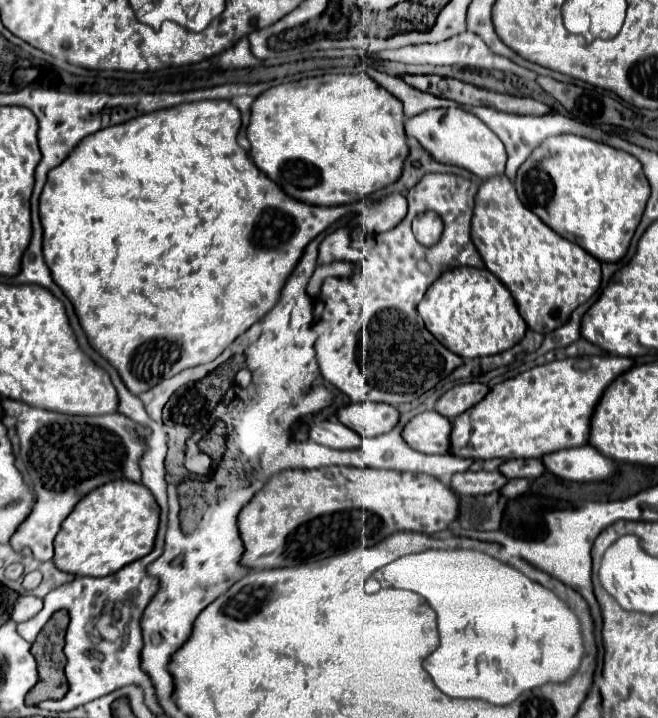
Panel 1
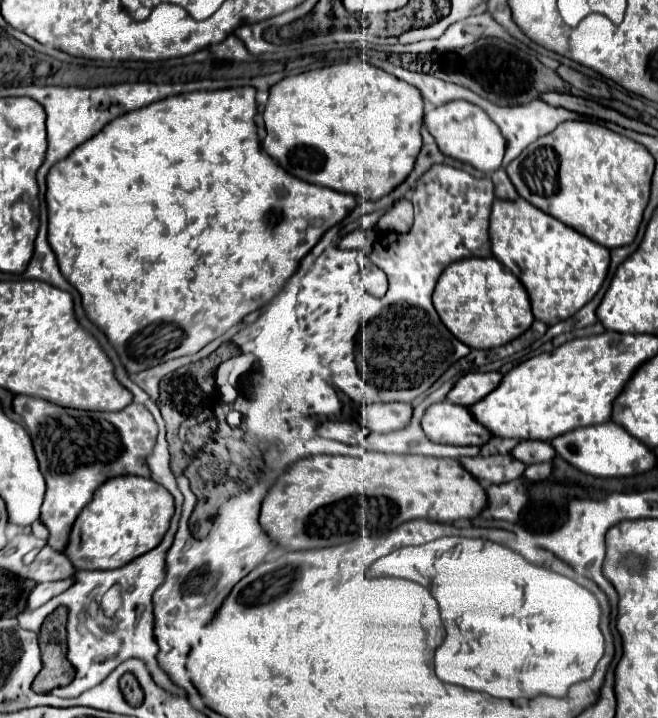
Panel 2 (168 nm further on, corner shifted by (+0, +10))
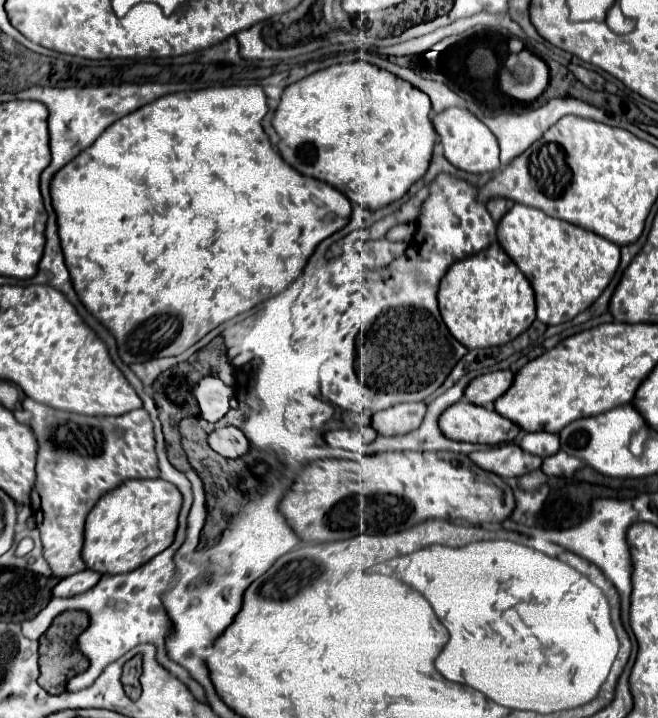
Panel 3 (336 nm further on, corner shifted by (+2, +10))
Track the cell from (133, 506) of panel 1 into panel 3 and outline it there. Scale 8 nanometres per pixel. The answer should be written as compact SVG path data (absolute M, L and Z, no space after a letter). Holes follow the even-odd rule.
M161 478L127 480L115 490L109 490L99 498L85 522L85 542L81 550L85 566L99 574L121 574L149 562L173 542L179 510L181 492Z

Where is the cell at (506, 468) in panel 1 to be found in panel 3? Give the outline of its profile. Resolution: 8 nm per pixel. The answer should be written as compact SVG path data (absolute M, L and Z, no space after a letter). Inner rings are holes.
M533 432L523 434L519 438L519 446L539 458L547 458L559 452L559 436L557 434L545 434L545 432Z

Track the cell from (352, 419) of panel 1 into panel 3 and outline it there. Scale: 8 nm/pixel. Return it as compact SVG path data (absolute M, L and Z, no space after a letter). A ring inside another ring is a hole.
M413 402L413 404L397 404L389 410L375 412L371 416L371 426L381 436L395 436L395 434L407 434L415 430L425 416L425 404Z

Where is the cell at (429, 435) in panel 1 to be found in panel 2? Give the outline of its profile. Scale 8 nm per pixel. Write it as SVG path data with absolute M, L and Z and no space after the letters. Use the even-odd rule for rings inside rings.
M443 400L427 408L421 422L429 440L453 446L483 446L493 434L481 426L469 408Z

